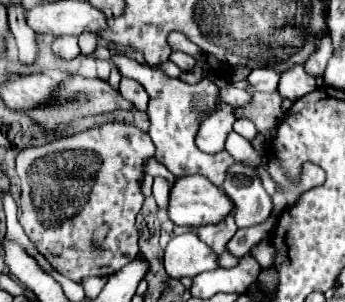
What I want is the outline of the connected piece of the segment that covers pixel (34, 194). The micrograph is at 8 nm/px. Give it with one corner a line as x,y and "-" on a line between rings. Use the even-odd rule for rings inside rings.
108,122
108,124
100,124
96,128
88,128
84,132
78,132
74,136
62,136
58,140
52,140
44,146
38,146
38,148
24,148
18,158
16,158
16,172
18,172
18,178
20,178
20,224
26,232
26,236
32,240
32,244
36,246
36,250
52,264
52,268
56,272
60,272
62,276
82,284
84,278
88,276
110,276
114,272
118,272
120,268
124,268
130,260
134,260
138,256
138,230
136,230
136,214
140,212
142,208
142,202
144,202
144,196
140,192
140,182
142,182
142,160
146,156
152,156
154,154
154,144
150,140
150,136
146,132
142,132
140,128
136,128
134,124
126,124
126,122
-
94,244
100,246
100,250
92,250

